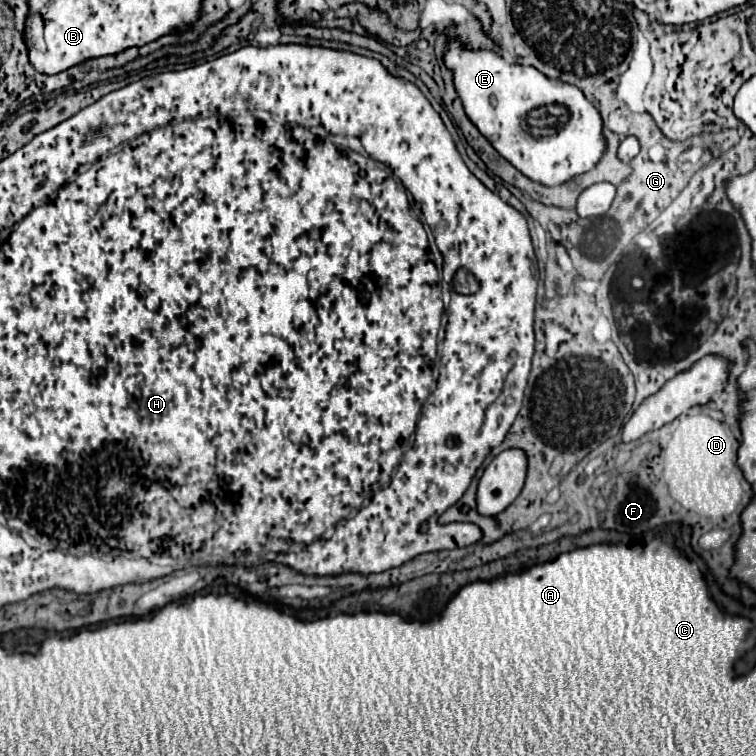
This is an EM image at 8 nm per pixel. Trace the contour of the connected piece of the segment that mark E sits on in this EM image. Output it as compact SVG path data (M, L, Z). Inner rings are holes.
M457 41L447 47L445 65L453 71L467 117L525 177L553 187L599 163L605 151L603 121L577 87L545 79L535 67L509 65L495 51L467 51ZM545 105L561 105L567 115L561 117L561 109L541 109Z

